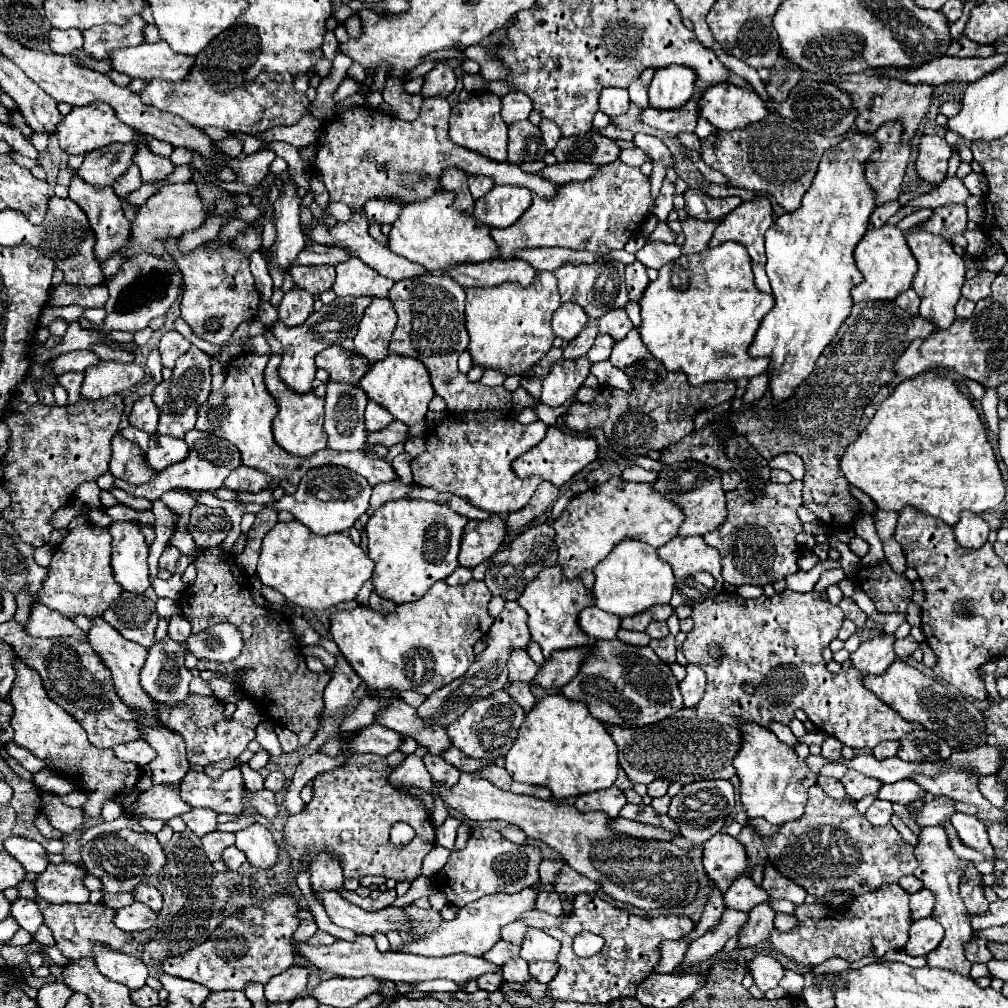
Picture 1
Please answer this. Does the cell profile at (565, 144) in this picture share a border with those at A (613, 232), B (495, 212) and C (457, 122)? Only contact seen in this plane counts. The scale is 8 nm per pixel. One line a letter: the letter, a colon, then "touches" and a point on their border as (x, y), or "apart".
A: touches (611, 161)
B: apart
C: apart

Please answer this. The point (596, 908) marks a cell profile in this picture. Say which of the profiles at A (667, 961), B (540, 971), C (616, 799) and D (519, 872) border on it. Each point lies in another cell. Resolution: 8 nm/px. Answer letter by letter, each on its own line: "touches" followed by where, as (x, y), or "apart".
A: touches (659, 950)
B: touches (556, 973)
C: apart
D: apart

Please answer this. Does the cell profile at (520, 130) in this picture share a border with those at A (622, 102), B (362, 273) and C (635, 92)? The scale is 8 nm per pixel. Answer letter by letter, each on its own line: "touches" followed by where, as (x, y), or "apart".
A: apart
B: apart
C: apart

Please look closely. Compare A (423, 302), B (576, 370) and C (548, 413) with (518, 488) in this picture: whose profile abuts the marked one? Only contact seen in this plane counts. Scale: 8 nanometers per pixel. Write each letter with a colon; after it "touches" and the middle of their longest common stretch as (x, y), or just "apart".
A: touches (479, 411)
B: apart
C: touches (543, 422)

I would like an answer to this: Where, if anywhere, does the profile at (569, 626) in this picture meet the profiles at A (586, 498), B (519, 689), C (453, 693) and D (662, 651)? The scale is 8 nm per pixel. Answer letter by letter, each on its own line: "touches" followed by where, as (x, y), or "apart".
A: touches (564, 574)
B: apart
C: touches (527, 619)
D: apart

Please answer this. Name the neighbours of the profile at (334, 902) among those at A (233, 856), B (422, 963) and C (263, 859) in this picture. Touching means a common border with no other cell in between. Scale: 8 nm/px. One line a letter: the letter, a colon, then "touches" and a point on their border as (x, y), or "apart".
A: apart
B: touches (366, 935)
C: apart

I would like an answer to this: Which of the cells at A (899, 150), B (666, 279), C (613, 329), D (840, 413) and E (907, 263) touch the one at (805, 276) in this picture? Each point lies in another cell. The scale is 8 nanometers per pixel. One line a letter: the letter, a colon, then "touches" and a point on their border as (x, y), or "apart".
A: touches (865, 167)
B: touches (756, 332)
C: apart
D: touches (814, 364)
E: touches (856, 267)

